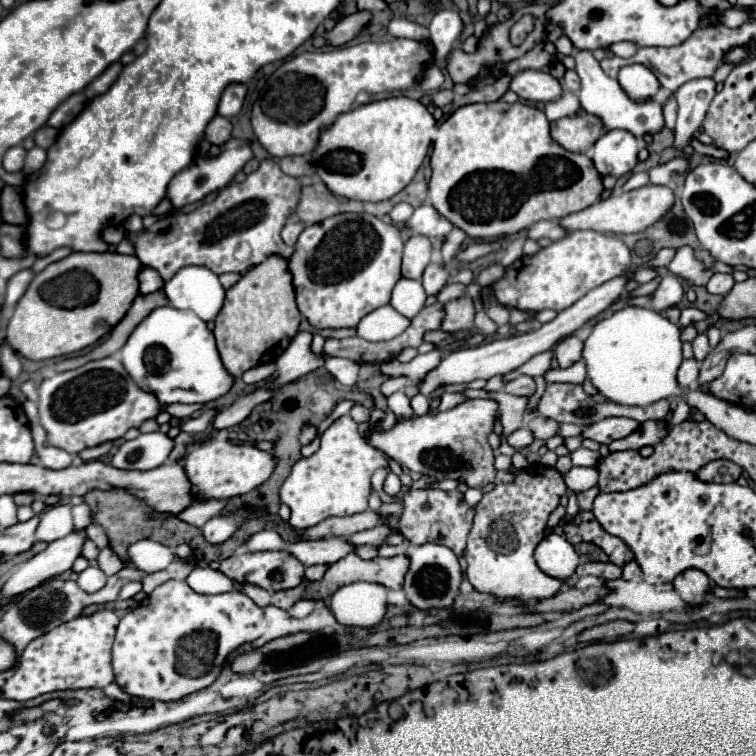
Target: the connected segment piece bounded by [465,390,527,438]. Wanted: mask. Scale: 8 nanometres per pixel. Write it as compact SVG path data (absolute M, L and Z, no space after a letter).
M465 390L465 396L479 396L479 398L495 398L499 402L499 412L501 412L501 424L503 424L503 436L507 438L511 432L523 426L525 418L525 406L527 400L519 396L509 396L509 394L487 394L485 390Z

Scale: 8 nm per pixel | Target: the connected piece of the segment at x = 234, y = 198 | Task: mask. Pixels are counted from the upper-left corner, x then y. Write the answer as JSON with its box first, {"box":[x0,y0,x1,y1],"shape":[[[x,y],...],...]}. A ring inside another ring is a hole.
{"box":[129,158,301,282],"shape":[[[269,158],[251,172],[245,182],[225,186],[213,200],[205,202],[191,214],[177,212],[177,224],[173,230],[149,236],[143,232],[139,238],[129,236],[135,246],[135,256],[143,266],[153,268],[161,274],[163,282],[169,282],[185,266],[207,266],[211,272],[239,272],[245,274],[249,268],[261,264],[269,256],[289,256],[289,248],[281,240],[281,230],[295,212],[301,196],[301,184],[297,178],[281,172],[279,164]],[[239,224],[239,230],[237,230]],[[237,244],[249,246],[249,250],[239,252]]]}

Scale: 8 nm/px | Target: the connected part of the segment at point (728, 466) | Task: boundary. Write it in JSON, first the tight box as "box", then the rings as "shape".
{"box":[695,460,741,482],"shape":[[[713,460],[709,464],[705,464],[703,468],[699,468],[695,472],[695,476],[701,480],[701,482],[735,482],[739,476],[741,476],[741,468],[729,460]]]}

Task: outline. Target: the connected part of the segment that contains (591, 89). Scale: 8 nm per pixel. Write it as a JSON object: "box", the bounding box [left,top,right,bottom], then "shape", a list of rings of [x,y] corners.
{"box":[573,50,663,138],"shape":[[[575,50],[573,52],[575,58],[575,70],[581,78],[581,90],[579,90],[579,100],[581,100],[581,108],[589,114],[595,114],[603,120],[605,130],[613,130],[613,128],[621,128],[621,130],[629,130],[633,132],[637,138],[643,138],[645,134],[655,134],[663,128],[663,112],[661,106],[655,100],[647,100],[647,102],[633,102],[629,100],[629,96],[625,96],[625,92],[621,90],[619,82],[609,78],[603,68],[599,66],[599,62],[593,58],[591,50]]]}

